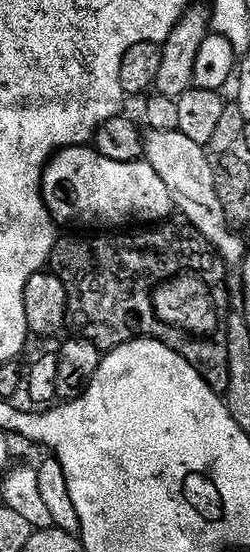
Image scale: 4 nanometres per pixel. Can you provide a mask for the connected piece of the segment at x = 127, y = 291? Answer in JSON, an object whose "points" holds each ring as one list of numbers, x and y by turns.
{"points":[[185,219,174,220,143,228,146,229,143,233,118,231,113,235,59,236,48,269,57,275,60,283,64,283,64,291,68,291,66,315,69,328,77,336,88,339,103,351,136,341,139,337,164,343,164,347,176,351,180,359,188,359,214,393,224,395,228,391,228,347,225,340,213,336,195,337,183,329,173,329,165,325,154,310,154,290,171,277,197,275,211,290,218,291,228,273,210,241,204,239,196,226]]}

